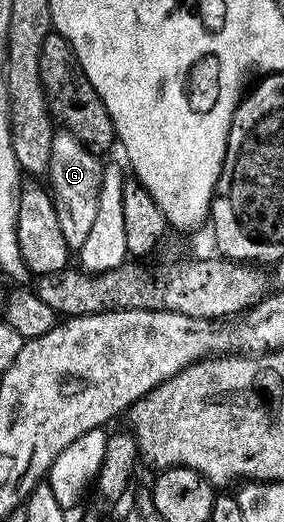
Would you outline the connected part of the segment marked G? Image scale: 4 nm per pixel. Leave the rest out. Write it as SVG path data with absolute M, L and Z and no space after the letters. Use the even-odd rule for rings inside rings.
M67 131L55 132L52 139L52 159L48 174L49 192L54 199L56 219L60 219L60 231L64 231L64 243L78 251L95 221L97 196L100 195L103 162L89 152L87 147Z

